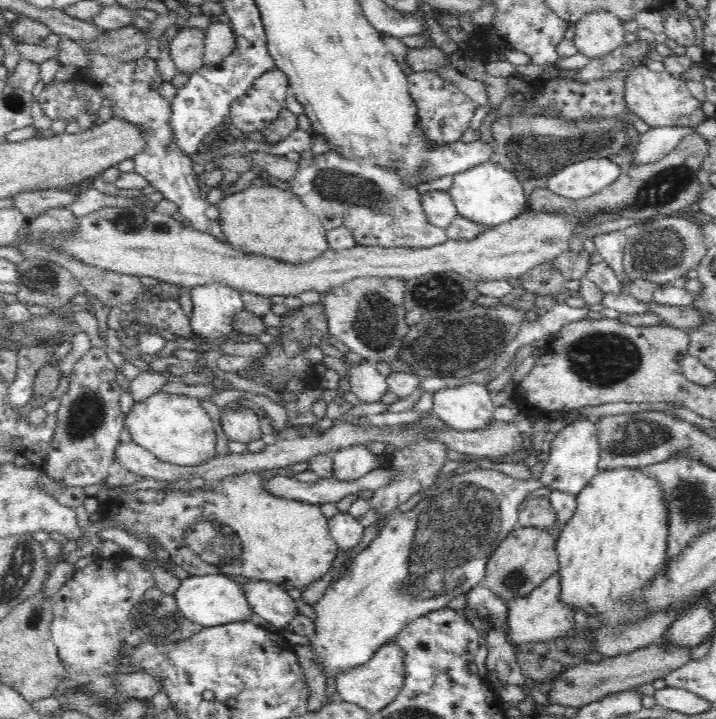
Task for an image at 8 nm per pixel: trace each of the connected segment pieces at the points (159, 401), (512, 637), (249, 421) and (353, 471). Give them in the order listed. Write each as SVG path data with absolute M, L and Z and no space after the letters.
M158 391L145 400L132 404L130 414L124 414L124 426L138 446L149 450L164 462L196 466L216 456L214 422L198 398Z
M554 573L542 581L529 595L517 596L507 600L509 640L516 646L524 643L546 643L549 640L564 637L575 625L575 610L560 601L560 575Z
M244 407L220 412L220 424L227 438L251 447L258 447L260 443L260 422L261 419L252 409Z
M354 444L332 453L333 477L336 480L358 480L364 474L392 461L392 454L374 454L364 444Z

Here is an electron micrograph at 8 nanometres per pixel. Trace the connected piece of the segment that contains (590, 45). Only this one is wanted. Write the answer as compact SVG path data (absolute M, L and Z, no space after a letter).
M590 12L572 27L578 52L592 57L604 56L624 42L624 21L610 12Z

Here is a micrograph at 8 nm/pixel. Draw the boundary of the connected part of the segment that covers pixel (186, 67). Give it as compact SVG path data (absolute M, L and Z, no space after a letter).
M197 27L180 29L170 40L170 56L177 72L192 75L204 66L206 30Z

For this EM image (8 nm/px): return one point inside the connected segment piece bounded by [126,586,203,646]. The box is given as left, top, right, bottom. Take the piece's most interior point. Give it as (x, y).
(156, 618)

